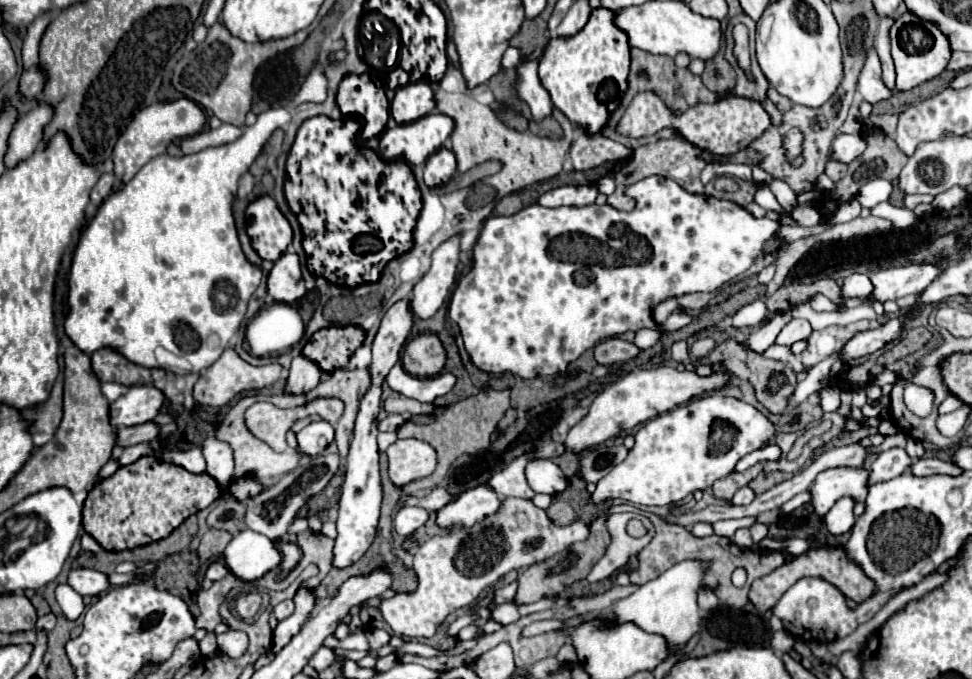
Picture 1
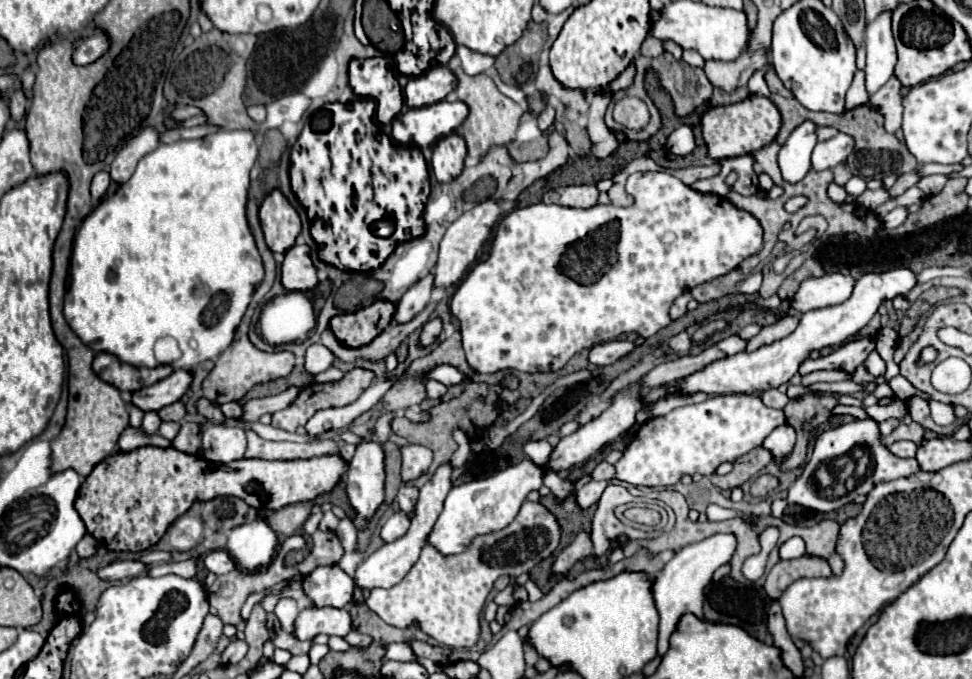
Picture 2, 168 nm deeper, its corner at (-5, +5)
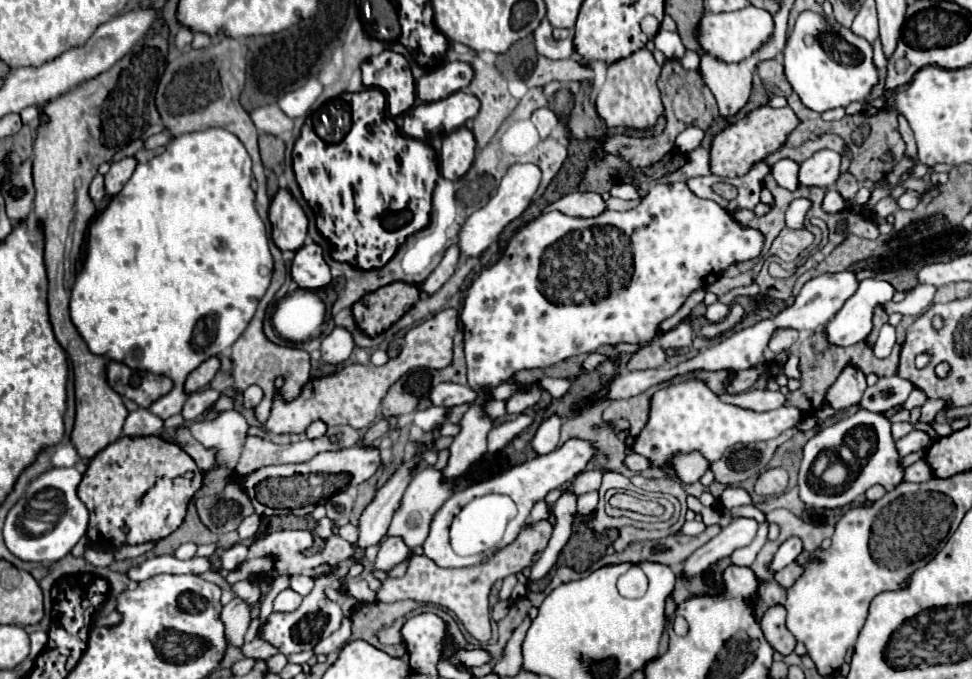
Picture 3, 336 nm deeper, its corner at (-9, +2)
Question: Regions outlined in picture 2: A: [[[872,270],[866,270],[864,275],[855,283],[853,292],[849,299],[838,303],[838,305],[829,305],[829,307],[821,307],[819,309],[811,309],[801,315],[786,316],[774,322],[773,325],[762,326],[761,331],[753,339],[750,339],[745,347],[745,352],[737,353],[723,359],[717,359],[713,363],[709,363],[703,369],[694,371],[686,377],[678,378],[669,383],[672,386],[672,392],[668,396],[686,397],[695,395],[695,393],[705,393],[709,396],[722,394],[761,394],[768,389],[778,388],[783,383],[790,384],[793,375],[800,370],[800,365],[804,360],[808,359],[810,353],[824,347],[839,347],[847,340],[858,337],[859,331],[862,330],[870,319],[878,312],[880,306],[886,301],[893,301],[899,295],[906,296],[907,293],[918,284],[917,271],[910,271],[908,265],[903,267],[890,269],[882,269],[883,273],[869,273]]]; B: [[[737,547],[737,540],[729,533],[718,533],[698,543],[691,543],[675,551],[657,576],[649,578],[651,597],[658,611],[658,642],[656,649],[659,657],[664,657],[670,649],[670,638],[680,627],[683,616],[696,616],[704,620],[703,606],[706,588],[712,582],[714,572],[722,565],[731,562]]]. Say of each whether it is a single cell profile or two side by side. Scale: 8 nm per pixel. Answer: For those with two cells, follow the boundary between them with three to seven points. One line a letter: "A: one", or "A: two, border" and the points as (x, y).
A: two, border (799, 315), (799, 321), (792, 332), (770, 344), (763, 344), (759, 348), (745, 352)
B: one

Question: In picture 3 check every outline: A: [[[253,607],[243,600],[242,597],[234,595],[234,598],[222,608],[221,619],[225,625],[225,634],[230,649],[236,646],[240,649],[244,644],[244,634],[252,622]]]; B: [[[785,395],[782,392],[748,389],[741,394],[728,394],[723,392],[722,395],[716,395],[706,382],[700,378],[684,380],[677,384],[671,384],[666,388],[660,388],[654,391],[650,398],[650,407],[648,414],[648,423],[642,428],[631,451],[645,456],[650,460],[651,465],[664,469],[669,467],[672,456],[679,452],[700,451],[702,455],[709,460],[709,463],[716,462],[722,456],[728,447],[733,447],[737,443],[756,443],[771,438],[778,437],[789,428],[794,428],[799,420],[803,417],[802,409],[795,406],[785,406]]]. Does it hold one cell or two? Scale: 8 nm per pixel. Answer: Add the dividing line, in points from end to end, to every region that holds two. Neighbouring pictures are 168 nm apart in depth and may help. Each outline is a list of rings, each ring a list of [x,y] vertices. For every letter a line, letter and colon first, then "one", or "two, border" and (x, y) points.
A: one
B: two, border (719, 395), (719, 398), (724, 402), (753, 411), (766, 411), (783, 405)

